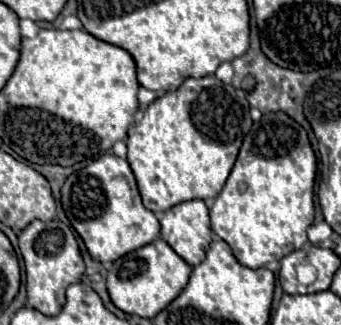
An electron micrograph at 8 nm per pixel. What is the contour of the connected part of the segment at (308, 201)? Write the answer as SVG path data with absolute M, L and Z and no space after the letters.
M268 112L252 124L248 136L244 136L238 160L210 208L212 230L232 248L240 264L248 268L262 268L272 260L284 258L288 252L302 248L308 238L306 232L314 222L314 178L316 156L308 140L306 130L284 112Z

